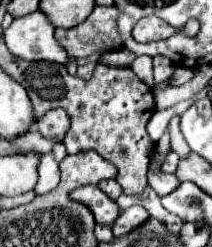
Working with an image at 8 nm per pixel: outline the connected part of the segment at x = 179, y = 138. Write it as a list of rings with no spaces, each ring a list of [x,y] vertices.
[[[173,117],[168,124],[168,129],[170,133],[170,146],[173,151],[175,151],[180,159],[186,158],[191,152],[190,147],[183,138],[181,131],[179,129],[179,119],[180,117]]]

